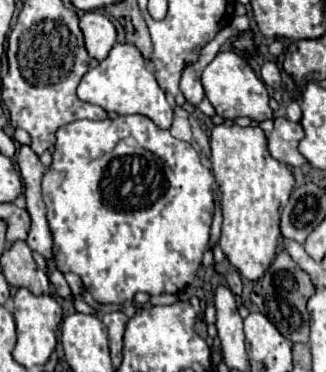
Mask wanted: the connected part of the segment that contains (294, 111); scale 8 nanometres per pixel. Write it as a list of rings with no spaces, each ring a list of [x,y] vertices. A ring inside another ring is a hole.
[[[293,97],[290,98],[287,109],[286,109],[287,118],[294,122],[300,122],[302,117],[302,111],[298,99]]]

